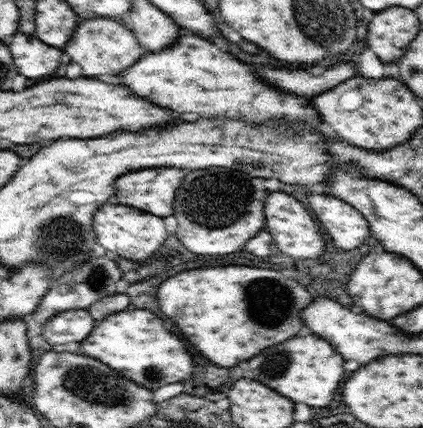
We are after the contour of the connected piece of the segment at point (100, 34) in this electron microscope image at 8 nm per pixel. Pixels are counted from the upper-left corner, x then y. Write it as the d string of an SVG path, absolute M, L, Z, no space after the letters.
M105 17L80 20L80 25L62 50L70 55L70 59L72 59L70 63L78 63L82 67L86 77L104 75L104 73L118 75L126 67L134 65L142 53L147 53L142 49L136 36L132 35L127 22L122 23Z

